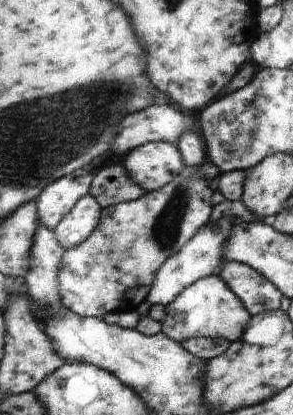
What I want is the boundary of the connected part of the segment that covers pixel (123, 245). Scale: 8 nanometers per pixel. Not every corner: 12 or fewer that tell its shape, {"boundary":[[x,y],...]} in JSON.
{"boundary":[[183,167],[103,208],[64,255],[64,308],[103,318],[148,300],[209,221],[214,183]]}

